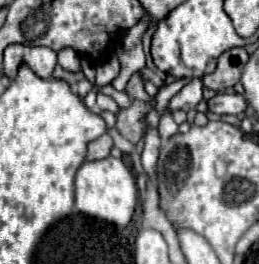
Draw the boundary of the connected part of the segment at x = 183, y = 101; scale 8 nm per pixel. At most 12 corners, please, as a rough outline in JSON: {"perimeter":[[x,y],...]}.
{"perimeter":[[192,78],[168,104],[168,110],[192,110],[204,84]]}

